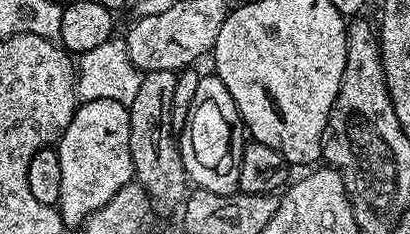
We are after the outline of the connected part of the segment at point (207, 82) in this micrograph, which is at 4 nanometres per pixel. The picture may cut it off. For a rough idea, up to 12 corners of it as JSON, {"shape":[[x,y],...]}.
{"shape":[[216,73],[195,88],[179,145],[198,190],[232,194],[247,131]]}

